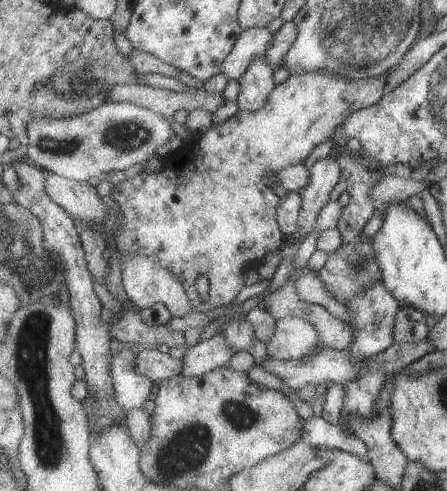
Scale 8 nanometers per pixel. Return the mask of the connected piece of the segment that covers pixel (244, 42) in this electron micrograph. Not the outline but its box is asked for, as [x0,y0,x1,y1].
[223,27,275,80]

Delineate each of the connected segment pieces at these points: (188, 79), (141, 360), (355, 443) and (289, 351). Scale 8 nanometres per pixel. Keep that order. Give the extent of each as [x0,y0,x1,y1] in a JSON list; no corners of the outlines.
[[127,50,204,89],[137,349,185,382],[300,416,370,460],[266,316,321,360]]

